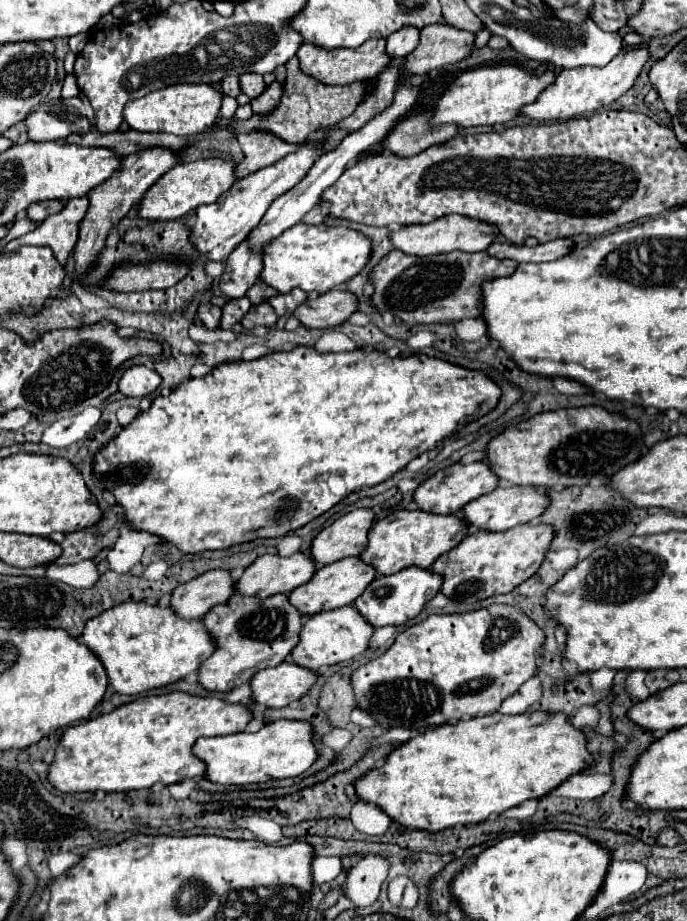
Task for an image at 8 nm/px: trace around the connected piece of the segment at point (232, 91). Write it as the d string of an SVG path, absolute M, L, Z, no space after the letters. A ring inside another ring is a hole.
M229 75L221 81L221 89L225 95L231 95L231 97L237 97L241 93L239 89L239 77L237 75Z

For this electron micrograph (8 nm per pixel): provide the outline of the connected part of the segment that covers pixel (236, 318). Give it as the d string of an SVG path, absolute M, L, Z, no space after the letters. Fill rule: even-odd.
M241 297L241 299L225 303L219 329L231 329L235 323L239 323L243 319L243 315L249 311L249 307L251 307L251 303L249 303L247 297Z

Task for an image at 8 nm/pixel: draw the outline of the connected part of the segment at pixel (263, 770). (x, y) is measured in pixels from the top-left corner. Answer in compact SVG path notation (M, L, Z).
M305 721L265 723L257 733L231 733L221 737L199 737L193 755L205 763L205 777L219 785L247 785L269 779L297 777L311 767L317 751L311 743L311 725Z

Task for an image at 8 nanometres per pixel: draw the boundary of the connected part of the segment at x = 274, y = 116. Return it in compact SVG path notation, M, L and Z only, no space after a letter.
M293 57L287 63L287 79L285 79L283 97L281 97L281 103L277 105L277 109L271 115L267 115L265 119L253 115L247 121L241 121L241 125L237 125L237 133L247 133L251 129L263 127L263 129L269 129L271 133L275 133L279 139L283 139L287 143L301 143L313 131L317 131L321 127L331 127L339 119L349 117L357 109L357 105L361 103L363 97L365 97L365 83L349 83L349 85L319 83L313 77L305 75L299 69L297 57Z

